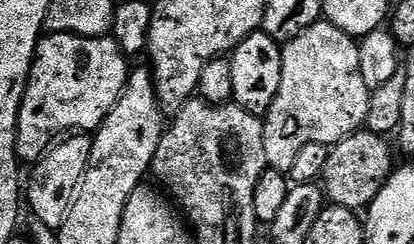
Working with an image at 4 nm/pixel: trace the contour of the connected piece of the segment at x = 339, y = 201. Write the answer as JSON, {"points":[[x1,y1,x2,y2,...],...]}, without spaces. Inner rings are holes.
{"points":[[361,128,331,147,322,175,322,189,331,205,357,212,371,206,394,169,388,141,385,135,374,134,367,128]]}

